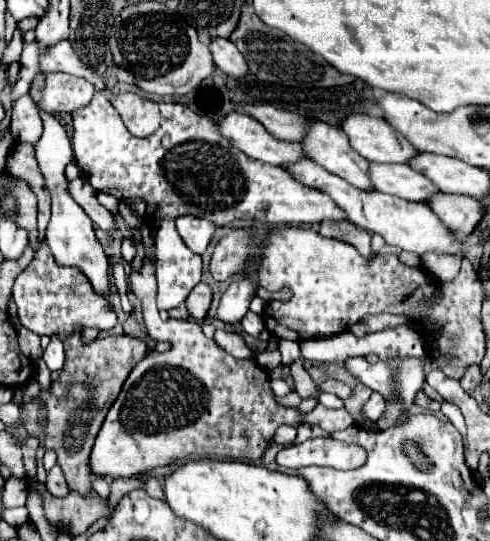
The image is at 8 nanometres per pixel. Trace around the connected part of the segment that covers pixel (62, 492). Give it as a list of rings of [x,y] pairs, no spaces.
[[[56,465],[56,467],[52,467],[52,471],[48,473],[46,489],[48,489],[54,497],[66,497],[66,495],[70,493],[68,483],[66,483],[66,479],[64,479],[64,475],[62,475],[62,469],[60,469],[58,465]]]

